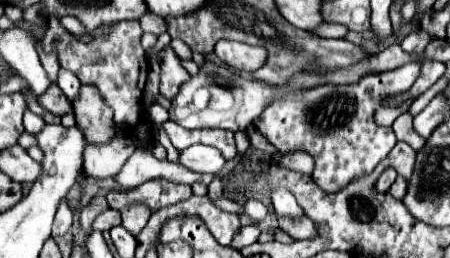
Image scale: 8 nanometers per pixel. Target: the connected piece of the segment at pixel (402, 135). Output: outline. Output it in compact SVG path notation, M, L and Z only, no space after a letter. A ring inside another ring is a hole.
M402 113L402 115L394 121L392 129L394 129L394 133L396 133L398 141L406 141L412 149L420 149L420 147L426 143L426 141L424 141L416 131L414 131L410 113Z

